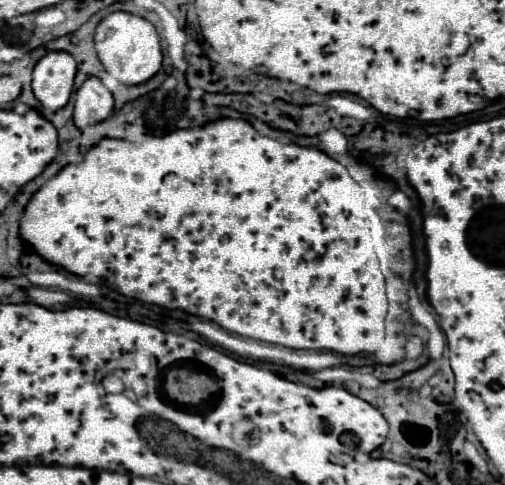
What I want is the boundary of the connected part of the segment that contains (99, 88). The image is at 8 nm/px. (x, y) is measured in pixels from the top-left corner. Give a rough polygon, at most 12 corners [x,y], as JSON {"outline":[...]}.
{"outline":[[97,76],[75,92],[79,128],[105,120],[113,94]]}

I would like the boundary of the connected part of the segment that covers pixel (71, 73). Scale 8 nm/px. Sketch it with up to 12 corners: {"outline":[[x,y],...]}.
{"outline":[[49,50],[33,70],[33,92],[49,110],[67,104],[77,62]]}

